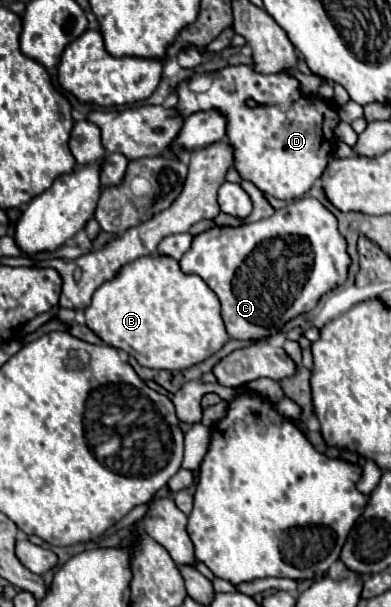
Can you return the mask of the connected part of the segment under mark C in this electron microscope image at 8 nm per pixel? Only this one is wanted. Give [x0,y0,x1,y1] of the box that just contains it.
[179,195,351,341]

